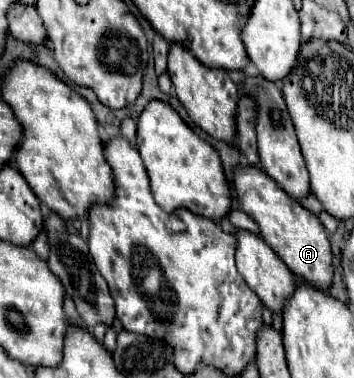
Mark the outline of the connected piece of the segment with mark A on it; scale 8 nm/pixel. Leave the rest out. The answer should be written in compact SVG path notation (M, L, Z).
M255 165L235 167L233 187L237 191L241 209L259 225L261 237L287 263L287 267L313 287L329 289L333 279L331 247L319 217L313 215L309 209L305 209L291 195L287 195L275 181L271 181L271 177L267 177L265 169L261 167Z

